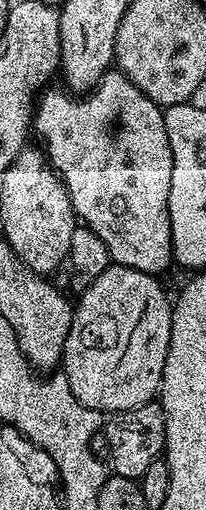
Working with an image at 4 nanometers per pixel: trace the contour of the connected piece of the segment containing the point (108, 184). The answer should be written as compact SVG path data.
M119 72L105 74L104 78L87 96L77 96L75 93L69 92L64 88L59 88L60 90L50 89L45 89L35 103L34 134L36 132L37 136L44 141L42 149L48 159L48 164L56 171L57 176L63 180L77 219L83 225L89 226L94 232L94 236L98 236L98 240L102 240L102 244L106 244L109 259L113 263L124 265L126 268L137 269L138 272L155 276L162 275L163 270L168 265L171 267L174 262L172 256L172 237L170 236L170 208L168 207L168 201L170 200L170 176L174 168L174 160L170 152L170 140L166 136L164 110L157 106L154 100L147 98L125 74Z

